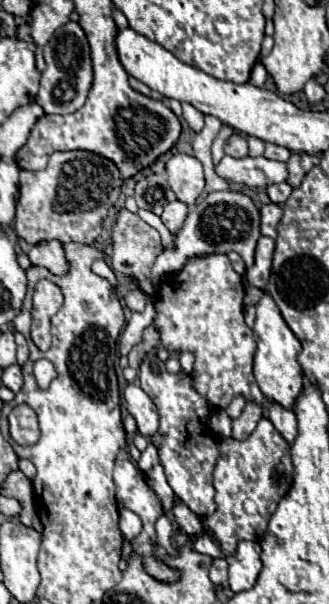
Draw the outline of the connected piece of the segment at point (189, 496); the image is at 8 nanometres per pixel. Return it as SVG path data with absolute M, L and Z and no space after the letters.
M147 354L143 358L139 382L141 388L155 402L159 412L159 430L151 436L151 444L157 446L161 466L167 474L167 482L183 504L187 504L199 518L207 518L215 512L215 488L211 478L215 462L219 460L219 442L205 424L213 408L209 400L195 390L191 372L181 370L177 374L171 374L155 354Z

